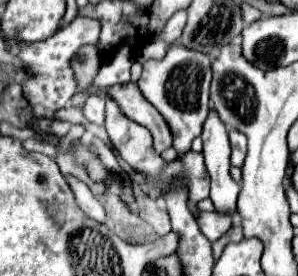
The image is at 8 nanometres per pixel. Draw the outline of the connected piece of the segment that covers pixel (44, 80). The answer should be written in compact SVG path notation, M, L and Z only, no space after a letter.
M76 17L68 27L58 29L56 35L48 37L46 41L40 43L16 43L18 45L18 57L24 61L26 69L32 73L32 77L24 83L24 95L34 107L44 109L46 113L54 113L62 109L72 95L76 93L76 79L72 79L72 69L68 67L68 59L84 45L92 43L96 45L96 39L100 35L100 23L94 19L84 19Z

